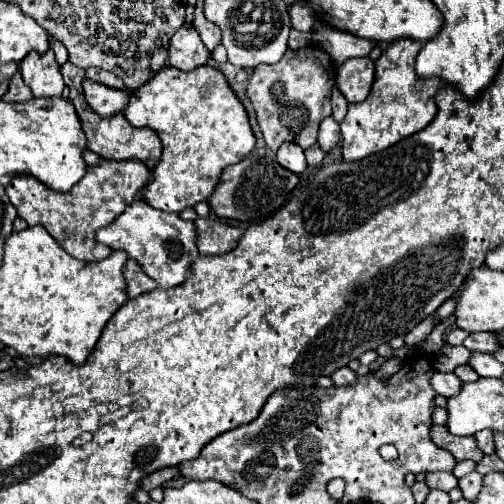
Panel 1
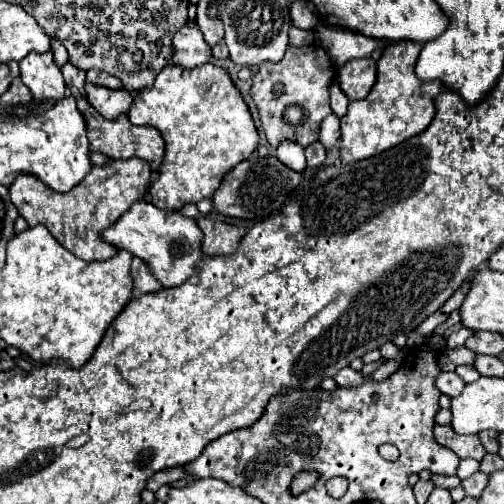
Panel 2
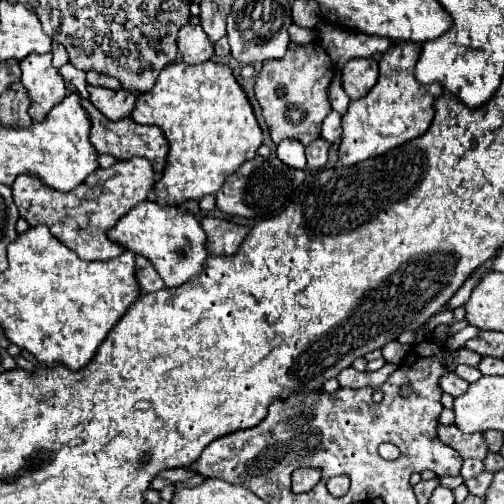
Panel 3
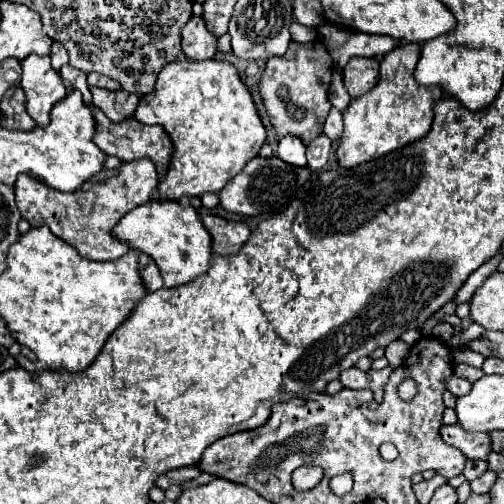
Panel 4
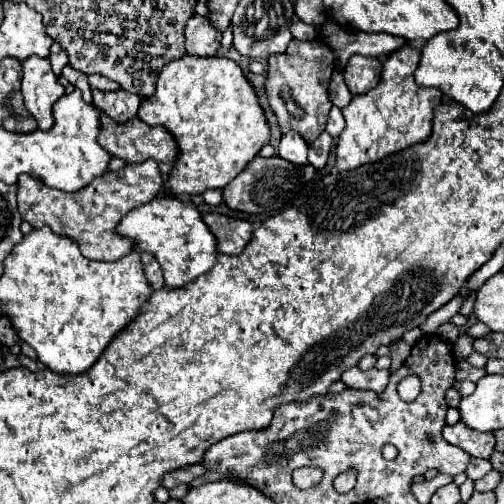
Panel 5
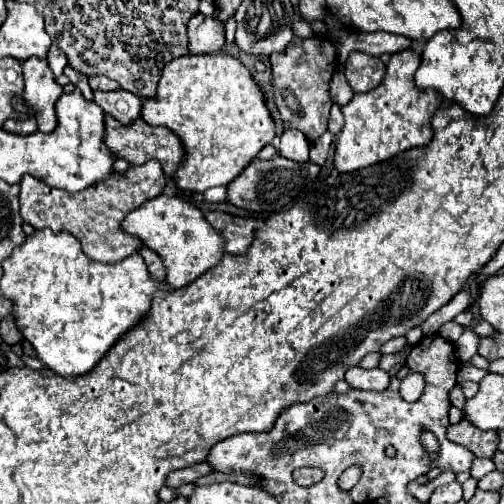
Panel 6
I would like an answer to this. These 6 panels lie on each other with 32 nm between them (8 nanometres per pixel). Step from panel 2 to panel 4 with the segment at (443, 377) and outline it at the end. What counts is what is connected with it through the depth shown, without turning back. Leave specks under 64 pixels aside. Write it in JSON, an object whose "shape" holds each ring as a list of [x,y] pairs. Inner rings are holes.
{"shape":[[[450,376],[450,378],[446,380],[446,390],[452,392],[454,396],[464,396],[466,392],[470,392],[470,388],[472,388],[472,384],[470,384],[468,380],[458,378],[458,376]]]}

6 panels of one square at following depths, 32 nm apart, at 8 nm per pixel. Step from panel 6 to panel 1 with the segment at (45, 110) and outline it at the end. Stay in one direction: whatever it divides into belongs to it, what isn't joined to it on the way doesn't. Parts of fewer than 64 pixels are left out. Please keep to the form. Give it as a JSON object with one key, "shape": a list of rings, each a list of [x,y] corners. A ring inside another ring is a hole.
{"shape":[[[52,48],[42,54],[30,52],[20,62],[20,72],[34,98],[56,98],[64,90],[64,80],[60,76],[60,66],[54,58]]]}

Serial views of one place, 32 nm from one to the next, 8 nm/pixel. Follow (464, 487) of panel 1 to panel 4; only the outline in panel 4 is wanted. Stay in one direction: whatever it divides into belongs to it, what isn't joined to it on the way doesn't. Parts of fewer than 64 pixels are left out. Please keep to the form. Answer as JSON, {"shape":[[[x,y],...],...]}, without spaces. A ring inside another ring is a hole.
{"shape":[[[484,472],[480,478],[476,478],[476,480],[472,480],[470,482],[470,490],[472,492],[476,492],[476,494],[486,494],[490,488],[492,488],[492,482],[496,480],[496,474],[494,472]]]}

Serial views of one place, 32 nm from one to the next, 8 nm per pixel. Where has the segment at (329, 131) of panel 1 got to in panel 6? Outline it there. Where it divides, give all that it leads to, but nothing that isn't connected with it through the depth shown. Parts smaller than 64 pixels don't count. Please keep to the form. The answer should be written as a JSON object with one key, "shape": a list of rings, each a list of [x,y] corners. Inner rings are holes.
{"shape":[[[334,104],[332,106],[332,112],[330,112],[330,120],[328,120],[328,130],[336,136],[336,134],[340,134],[342,126],[344,126],[344,116],[342,116],[340,108]]]}

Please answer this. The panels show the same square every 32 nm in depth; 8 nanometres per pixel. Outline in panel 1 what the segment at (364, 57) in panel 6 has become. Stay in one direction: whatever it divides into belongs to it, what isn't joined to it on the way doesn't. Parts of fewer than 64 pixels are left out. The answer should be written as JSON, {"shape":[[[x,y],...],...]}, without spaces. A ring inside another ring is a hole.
{"shape":[[[352,58],[338,66],[336,86],[342,96],[356,104],[362,102],[372,88],[374,82],[374,62],[370,58]]]}

